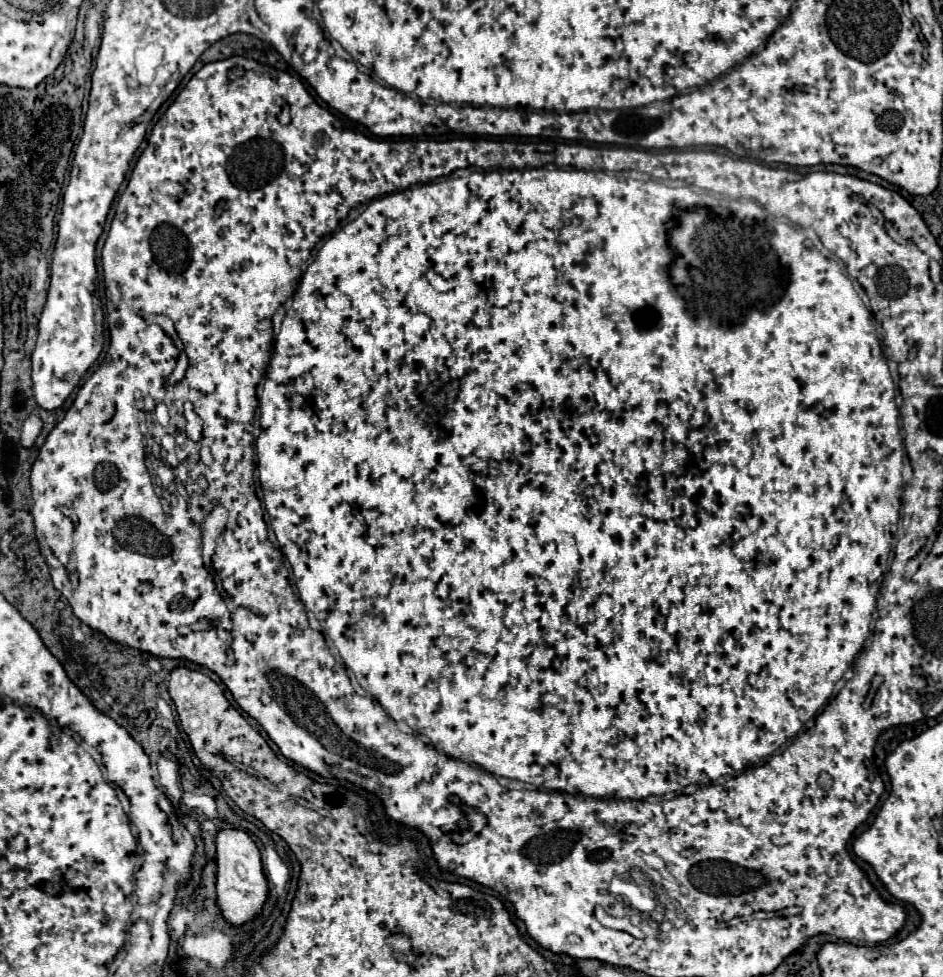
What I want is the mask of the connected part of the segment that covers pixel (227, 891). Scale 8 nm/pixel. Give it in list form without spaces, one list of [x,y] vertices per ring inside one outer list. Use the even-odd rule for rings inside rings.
[[[221,830],[217,834],[217,864],[217,902],[223,910],[223,918],[233,926],[241,926],[261,912],[267,898],[267,880],[261,868],[259,848],[243,830]]]

